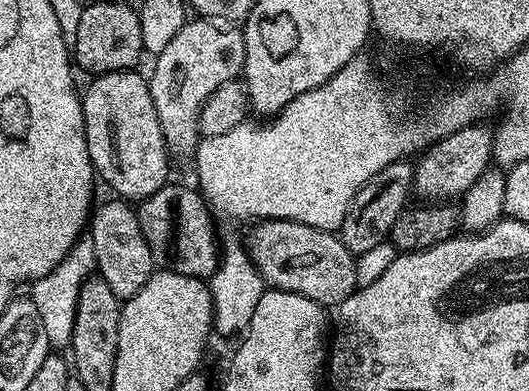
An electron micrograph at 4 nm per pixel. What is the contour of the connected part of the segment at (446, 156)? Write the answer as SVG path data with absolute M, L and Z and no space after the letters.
M483 123L466 125L456 133L438 138L430 146L429 151L422 154L423 159L414 168L415 180L413 189L420 193L422 200L427 203L443 203L448 199L462 198L464 193L481 179L481 175L493 161L493 133L483 126Z

